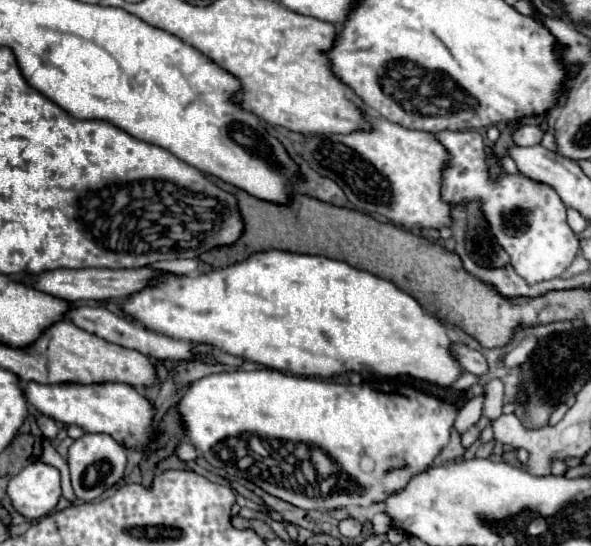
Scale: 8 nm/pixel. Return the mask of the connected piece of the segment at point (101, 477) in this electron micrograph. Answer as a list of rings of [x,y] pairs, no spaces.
[[[86,433],[72,443],[68,451],[68,465],[70,465],[70,479],[72,479],[74,495],[80,501],[92,501],[92,499],[98,499],[104,491],[108,491],[124,475],[126,451],[108,435]]]

